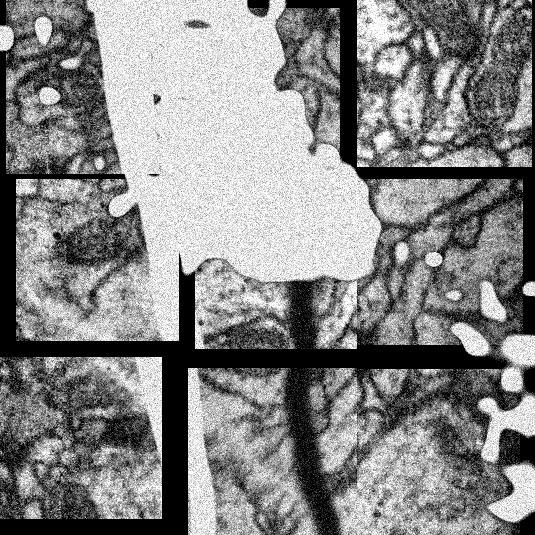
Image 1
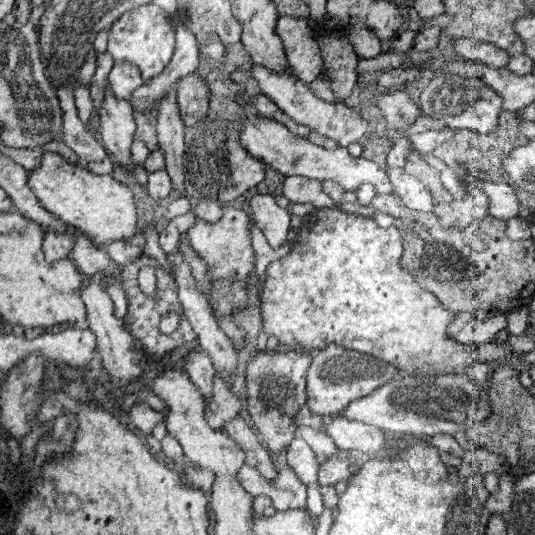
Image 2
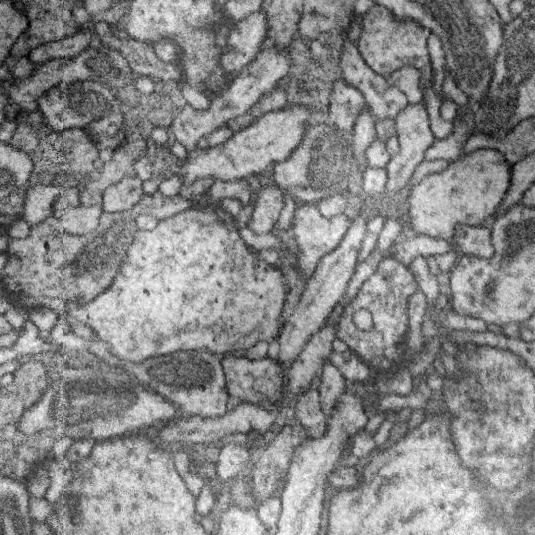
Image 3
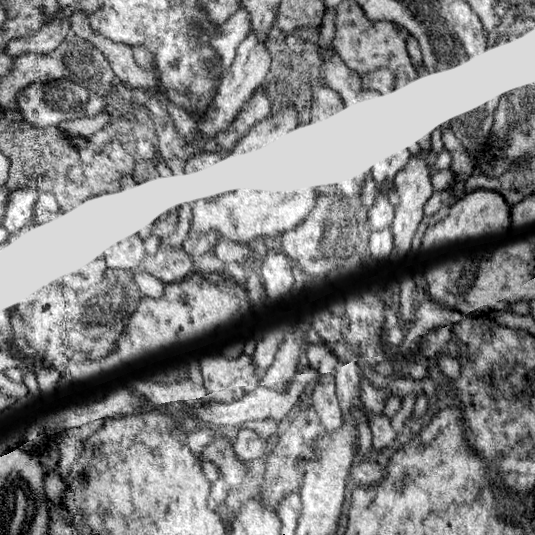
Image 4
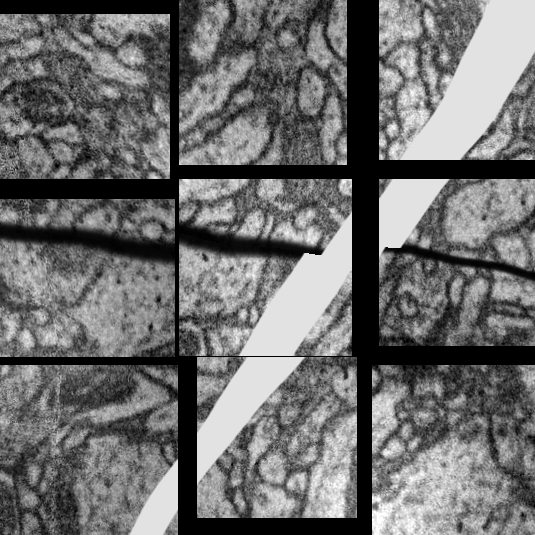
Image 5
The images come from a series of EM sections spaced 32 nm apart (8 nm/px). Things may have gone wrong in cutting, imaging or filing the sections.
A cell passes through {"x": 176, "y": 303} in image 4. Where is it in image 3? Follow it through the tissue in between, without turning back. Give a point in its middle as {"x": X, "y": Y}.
{"x": 192, "y": 284}

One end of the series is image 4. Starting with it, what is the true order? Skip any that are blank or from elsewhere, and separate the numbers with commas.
4, 3, 5, 2, 1

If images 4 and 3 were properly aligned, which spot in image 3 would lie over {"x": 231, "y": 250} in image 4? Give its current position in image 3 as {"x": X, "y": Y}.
{"x": 226, "y": 186}

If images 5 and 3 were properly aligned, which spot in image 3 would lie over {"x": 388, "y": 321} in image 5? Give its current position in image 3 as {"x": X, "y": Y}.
{"x": 344, "y": 337}

